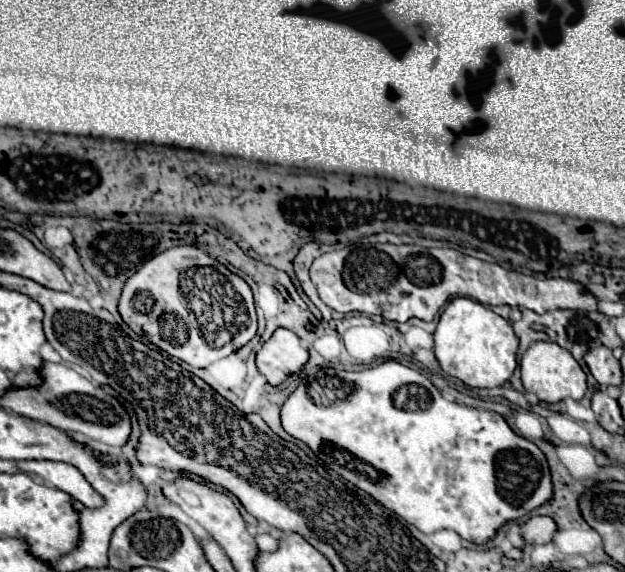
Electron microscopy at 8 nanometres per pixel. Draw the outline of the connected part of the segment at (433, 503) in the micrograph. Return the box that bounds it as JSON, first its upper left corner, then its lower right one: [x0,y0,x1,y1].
[281,361,553,545]

